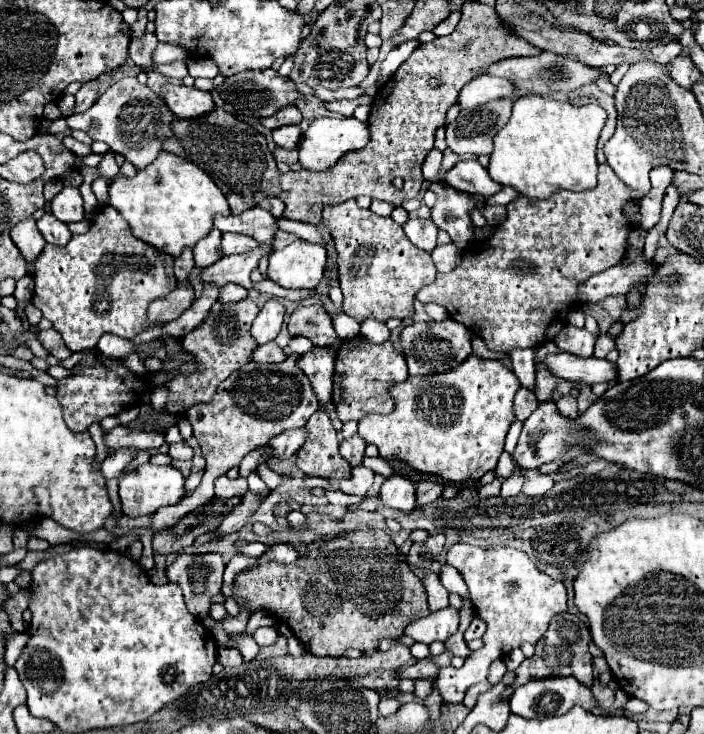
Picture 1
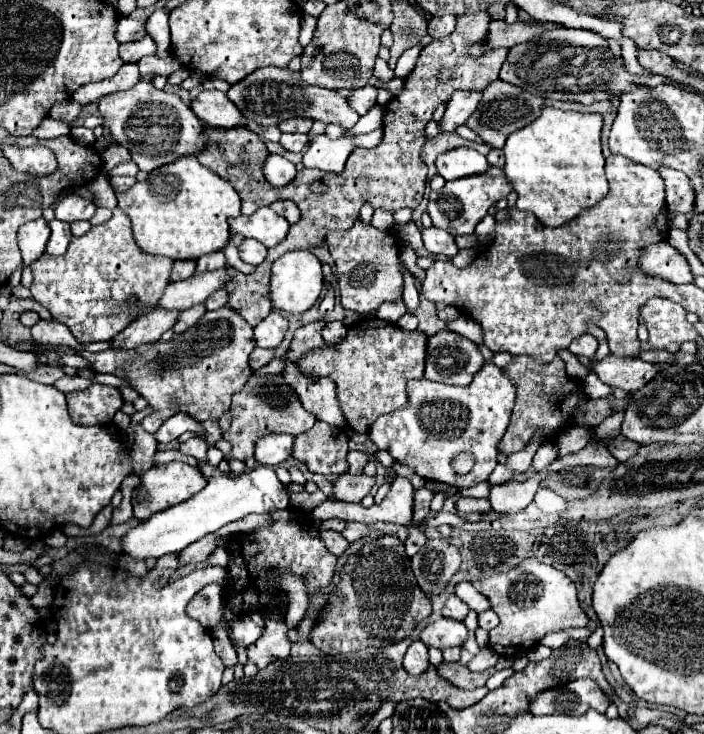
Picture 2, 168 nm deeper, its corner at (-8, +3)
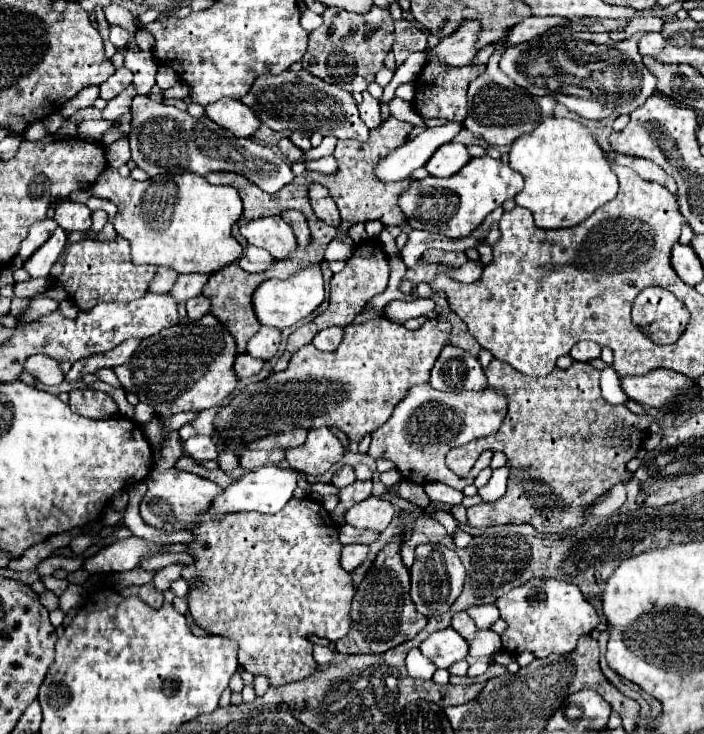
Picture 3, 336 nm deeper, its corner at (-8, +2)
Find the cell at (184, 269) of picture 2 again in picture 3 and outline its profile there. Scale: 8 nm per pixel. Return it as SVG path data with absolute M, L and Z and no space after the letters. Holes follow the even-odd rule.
M158 268L152 282L150 282L150 286L148 286L148 292L166 294L172 288L172 284L176 282L176 278L178 278L178 274L172 272L170 268Z

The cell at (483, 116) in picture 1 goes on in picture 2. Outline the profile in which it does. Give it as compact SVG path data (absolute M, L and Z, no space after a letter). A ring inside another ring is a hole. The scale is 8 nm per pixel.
M502 79L490 83L484 89L484 101L478 105L478 109L472 113L472 117L466 121L466 127L472 129L484 143L488 143L494 149L502 149L504 141L508 139L510 133L514 133L516 129L528 125L530 121L534 121L540 115L540 109L544 107L544 99L536 97L516 85L504 83Z

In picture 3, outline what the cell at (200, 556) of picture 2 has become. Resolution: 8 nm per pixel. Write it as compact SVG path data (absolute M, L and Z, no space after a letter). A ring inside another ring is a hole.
M172 564L172 566L168 566L168 568L158 570L156 576L154 576L154 582L152 582L154 588L156 588L158 592L166 592L166 590L170 588L170 584L180 578L180 570L182 570L182 564Z

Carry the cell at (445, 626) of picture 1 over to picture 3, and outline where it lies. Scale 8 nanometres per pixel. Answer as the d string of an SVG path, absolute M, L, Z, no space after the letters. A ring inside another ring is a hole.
M446 628L428 636L420 644L420 652L430 658L438 668L450 668L454 662L466 658L468 642L454 628Z

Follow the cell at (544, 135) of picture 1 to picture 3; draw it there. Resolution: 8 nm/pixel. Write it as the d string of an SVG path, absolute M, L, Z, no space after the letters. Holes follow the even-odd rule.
M544 118L532 134L520 136L510 148L510 168L524 176L524 190L514 200L532 212L538 228L576 226L618 192L618 178L596 138L568 118Z

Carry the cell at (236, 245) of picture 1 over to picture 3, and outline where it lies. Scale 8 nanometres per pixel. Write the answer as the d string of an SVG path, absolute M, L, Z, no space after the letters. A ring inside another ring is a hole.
M246 246L246 254L240 258L238 266L250 274L256 274L256 272L266 272L272 266L272 262L274 258L266 250L256 246Z

